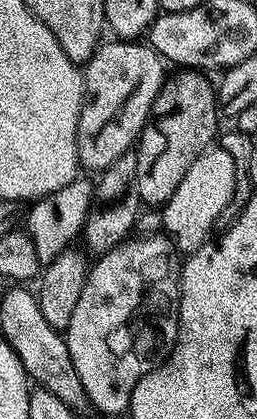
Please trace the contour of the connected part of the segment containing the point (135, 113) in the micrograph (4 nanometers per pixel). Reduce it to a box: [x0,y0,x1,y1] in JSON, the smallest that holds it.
[77,38,165,173]

